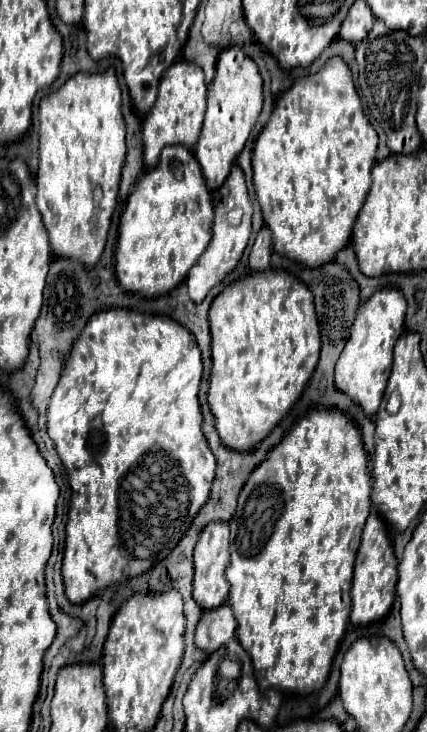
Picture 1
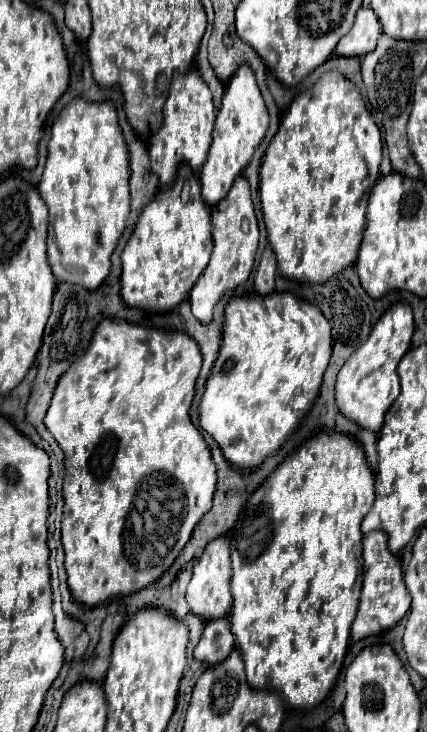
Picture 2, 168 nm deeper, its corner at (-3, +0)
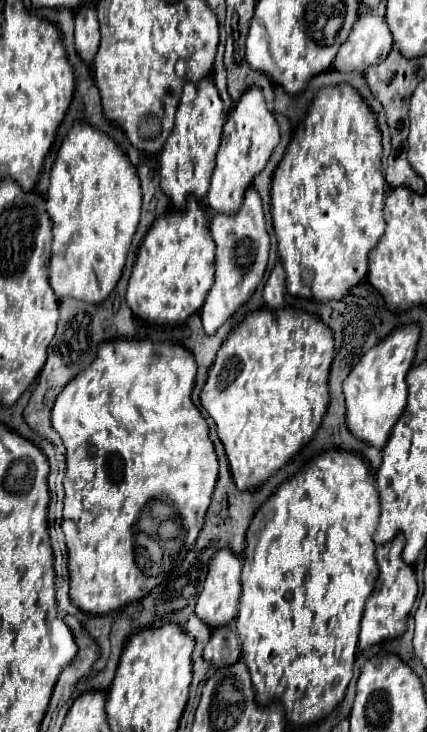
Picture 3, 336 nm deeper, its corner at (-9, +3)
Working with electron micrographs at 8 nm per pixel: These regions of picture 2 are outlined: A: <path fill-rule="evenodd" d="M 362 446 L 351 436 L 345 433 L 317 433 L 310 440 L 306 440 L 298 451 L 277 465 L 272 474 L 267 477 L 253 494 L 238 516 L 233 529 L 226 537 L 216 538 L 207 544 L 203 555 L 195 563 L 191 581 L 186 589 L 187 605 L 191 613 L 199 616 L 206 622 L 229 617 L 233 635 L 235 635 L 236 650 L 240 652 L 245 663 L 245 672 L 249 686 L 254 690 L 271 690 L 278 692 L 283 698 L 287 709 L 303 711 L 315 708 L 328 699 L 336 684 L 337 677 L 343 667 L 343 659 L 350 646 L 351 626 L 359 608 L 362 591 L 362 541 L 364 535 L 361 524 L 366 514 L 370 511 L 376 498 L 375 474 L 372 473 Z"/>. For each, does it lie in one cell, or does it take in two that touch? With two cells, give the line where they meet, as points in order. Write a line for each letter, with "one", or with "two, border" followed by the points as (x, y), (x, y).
A: two, border (227, 536), (231, 561), (229, 586), (232, 595), (229, 616)

